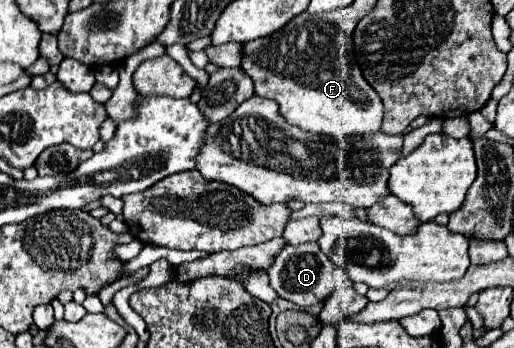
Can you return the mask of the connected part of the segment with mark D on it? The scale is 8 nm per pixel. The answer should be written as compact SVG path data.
M308 242L298 246L286 246L274 258L274 264L268 270L268 278L270 278L270 286L278 292L280 298L304 310L318 302L324 302L330 296L330 292L336 288L334 270L336 270L336 264L320 250L320 246L316 242Z

